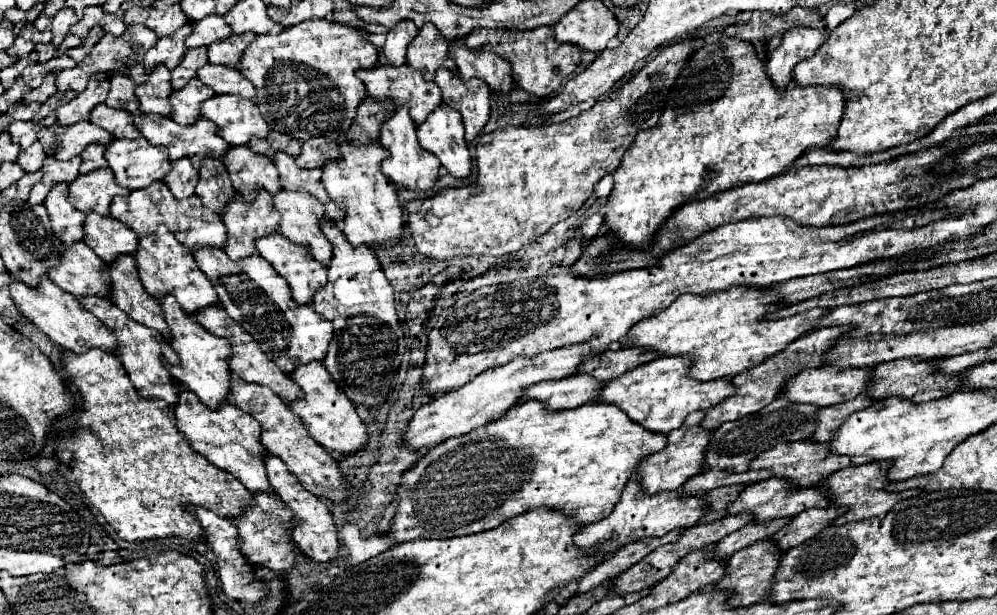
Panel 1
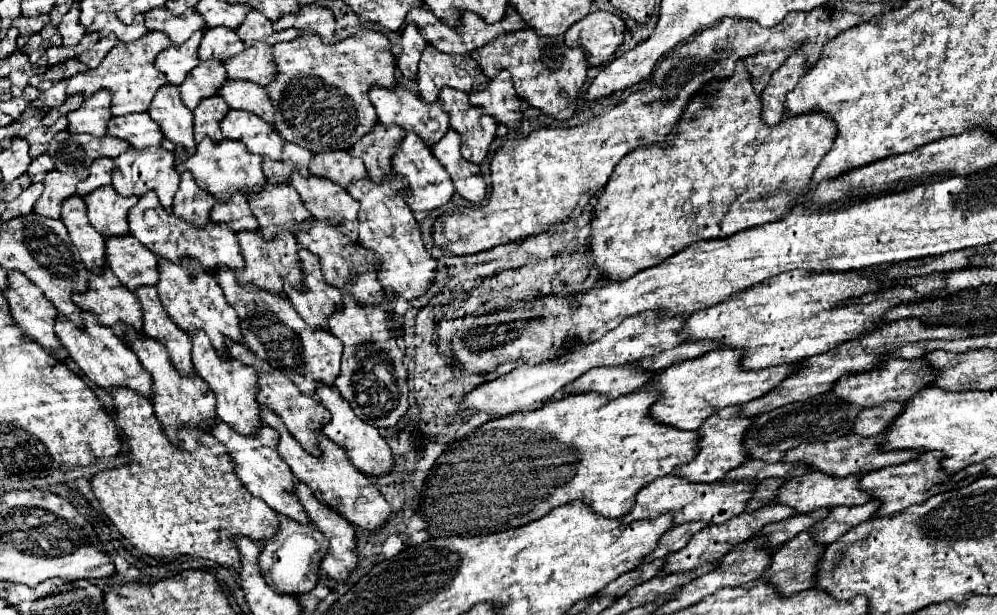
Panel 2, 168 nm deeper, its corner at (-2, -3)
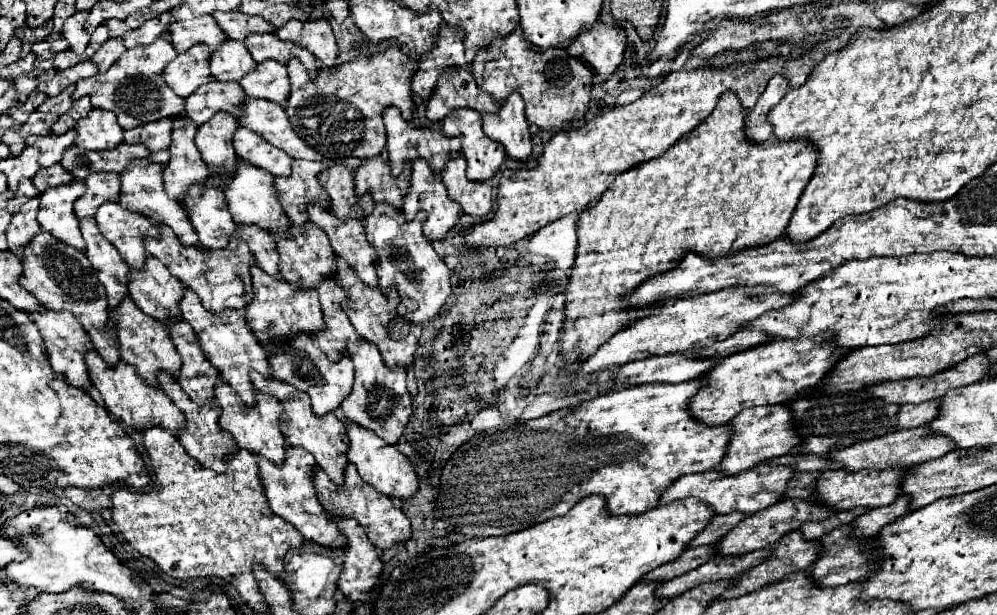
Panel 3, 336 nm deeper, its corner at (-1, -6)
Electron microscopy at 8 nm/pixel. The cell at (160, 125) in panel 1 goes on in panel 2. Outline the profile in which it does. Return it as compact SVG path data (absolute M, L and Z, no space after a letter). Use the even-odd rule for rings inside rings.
M205 137L195 147L193 155L183 151L183 147L175 147L175 169L179 173L183 173L185 169L191 171L197 185L219 199L229 199L231 193L235 191L243 191L245 195L251 191L259 191L259 187L265 183L265 175L261 171L261 155L249 153L243 143L237 143L233 139L223 139L221 143L213 143L211 139Z

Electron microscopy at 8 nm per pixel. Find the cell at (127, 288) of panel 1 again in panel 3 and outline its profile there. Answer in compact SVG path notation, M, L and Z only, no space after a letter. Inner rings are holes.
M174 320L166 324L166 330L170 332L174 346L178 354L182 356L182 372L178 378L178 384L182 390L194 400L204 402L214 400L214 388L216 388L216 378L220 376L218 370L204 358L204 352L200 346L196 346L196 334L192 334L192 326L184 320Z

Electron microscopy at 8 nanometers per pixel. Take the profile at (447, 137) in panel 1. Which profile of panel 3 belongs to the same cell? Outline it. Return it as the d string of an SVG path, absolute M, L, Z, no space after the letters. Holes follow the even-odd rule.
M462 154L448 162L448 166L442 172L442 182L448 190L448 196L462 206L464 214L482 218L492 210L490 184L488 182L470 182L466 178L466 160Z

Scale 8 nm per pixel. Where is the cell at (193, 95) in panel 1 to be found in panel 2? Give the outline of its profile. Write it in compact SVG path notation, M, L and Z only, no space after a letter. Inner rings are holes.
M213 95L211 99L201 99L201 103L193 109L195 141L199 143L205 135L209 135L213 141L221 141L223 135L219 131L219 121L225 117L227 111L229 105L225 105L219 95Z

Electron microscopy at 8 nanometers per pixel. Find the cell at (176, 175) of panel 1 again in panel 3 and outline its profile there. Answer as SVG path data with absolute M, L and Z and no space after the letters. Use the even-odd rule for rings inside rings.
M190 186L182 202L204 248L224 248L236 232L224 194L214 186Z

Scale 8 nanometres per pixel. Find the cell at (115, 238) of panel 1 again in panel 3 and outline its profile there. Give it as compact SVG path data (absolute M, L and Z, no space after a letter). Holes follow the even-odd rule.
M150 256L144 270L130 272L128 288L130 298L150 318L164 322L168 314L180 314L180 298L184 298L186 288L156 258Z

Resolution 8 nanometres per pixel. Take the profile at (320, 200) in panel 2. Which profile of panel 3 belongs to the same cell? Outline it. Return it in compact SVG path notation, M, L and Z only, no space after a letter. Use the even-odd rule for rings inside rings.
M308 206L308 216L316 226L320 226L328 234L334 252L340 258L344 258L348 266L352 266L352 270L356 270L358 278L364 284L378 288L378 274L376 274L378 256L376 250L372 250L372 246L366 240L362 222L354 218L342 222L332 212L320 206Z

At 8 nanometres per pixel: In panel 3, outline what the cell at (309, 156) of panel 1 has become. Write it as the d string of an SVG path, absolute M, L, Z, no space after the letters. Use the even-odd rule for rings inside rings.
M334 164L328 170L324 170L320 174L320 184L324 186L326 194L332 198L332 214L336 214L336 218L340 218L340 220L344 220L344 218L364 220L370 214L370 210L372 210L372 198L368 198L368 196L358 198L354 194L354 178L352 178L350 170L344 168L342 164Z

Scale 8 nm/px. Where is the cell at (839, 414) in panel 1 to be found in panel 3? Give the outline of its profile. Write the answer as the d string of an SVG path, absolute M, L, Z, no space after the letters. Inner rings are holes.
M936 400L924 404L904 404L898 412L898 428L926 426L936 416Z

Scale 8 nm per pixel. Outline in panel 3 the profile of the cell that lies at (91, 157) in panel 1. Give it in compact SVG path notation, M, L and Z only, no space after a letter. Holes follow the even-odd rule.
M96 172L86 178L86 192L74 204L78 218L94 218L104 202L120 202L120 174Z

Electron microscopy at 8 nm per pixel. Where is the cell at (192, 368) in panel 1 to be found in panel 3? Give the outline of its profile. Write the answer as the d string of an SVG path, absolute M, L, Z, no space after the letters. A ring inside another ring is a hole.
M220 380L216 386L216 402L222 408L222 416L220 416L218 424L222 430L228 430L228 434L232 434L238 448L250 450L254 454L262 454L270 462L280 464L280 462L284 462L284 450L288 446L286 438L280 430L280 402L262 392L256 392L256 398L258 398L258 404L250 408L240 400L240 396L232 390L232 386L228 386L224 380Z

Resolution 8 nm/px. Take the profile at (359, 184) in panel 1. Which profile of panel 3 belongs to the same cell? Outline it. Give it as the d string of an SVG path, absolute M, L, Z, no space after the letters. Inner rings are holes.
M386 202L376 204L374 212L364 220L366 238L378 252L378 276L380 288L388 292L392 286L400 294L398 314L414 324L428 324L440 314L440 308L452 294L450 288L450 270L444 260L434 252L428 238L424 238L422 222L426 212L416 214L414 222L406 222L404 214Z

